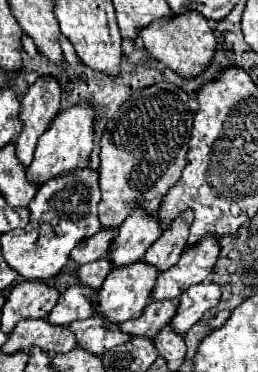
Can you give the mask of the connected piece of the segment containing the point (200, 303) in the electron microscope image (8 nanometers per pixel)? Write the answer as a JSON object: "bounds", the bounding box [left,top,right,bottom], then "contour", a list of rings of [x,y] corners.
{"bounds":[171,283,221,335],"contour":[[[201,283],[195,287],[189,287],[179,297],[179,307],[175,317],[171,319],[171,329],[177,335],[185,335],[197,321],[203,319],[203,315],[213,309],[219,303],[221,289],[217,283]]]}

